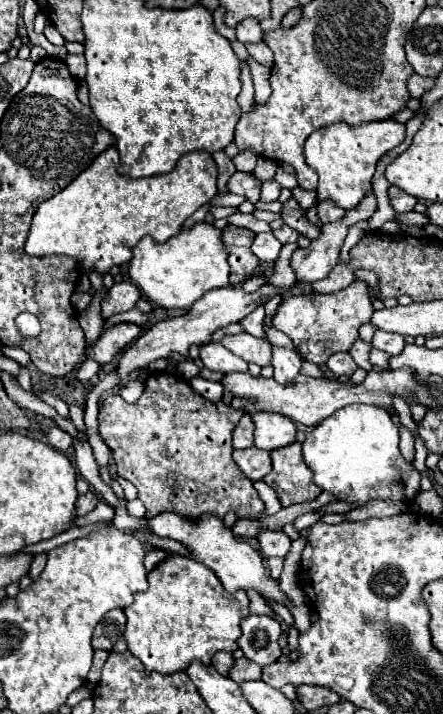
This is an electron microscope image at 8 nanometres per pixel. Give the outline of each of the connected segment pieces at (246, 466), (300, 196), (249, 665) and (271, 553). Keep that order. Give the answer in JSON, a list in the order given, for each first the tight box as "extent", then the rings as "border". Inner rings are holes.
[{"extent":[233,447,271,481],"border":[[[257,447],[249,449],[235,449],[233,451],[233,461],[239,465],[239,469],[251,479],[259,481],[271,471],[271,457],[269,451],[261,451]]]},{"extent":[291,187,317,211],"border":[[[295,187],[291,193],[297,199],[297,203],[301,205],[301,209],[305,209],[305,211],[317,203],[315,191],[309,191],[309,189],[303,189],[303,187]]]},{"extent":[227,657,261,683],"border":[[[241,657],[233,663],[233,667],[227,673],[235,683],[243,683],[243,681],[255,681],[261,677],[261,667],[253,661],[249,661],[247,657]]]},{"extent":[257,529,291,557],"border":[[[261,529],[257,541],[267,557],[285,557],[291,545],[291,539],[283,531],[271,531],[271,529]]]}]

